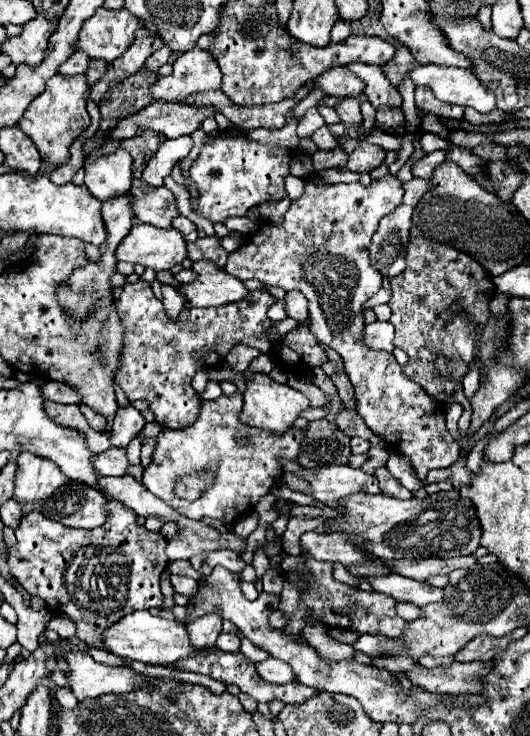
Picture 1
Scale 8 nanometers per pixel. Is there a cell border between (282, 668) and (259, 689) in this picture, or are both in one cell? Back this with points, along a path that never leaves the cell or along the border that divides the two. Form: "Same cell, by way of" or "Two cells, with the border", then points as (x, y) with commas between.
Two cells, with the border (255, 664), (258, 674), (264, 680), (266, 680), (266, 682), (271, 682), (272, 684), (286, 685), (297, 681)

